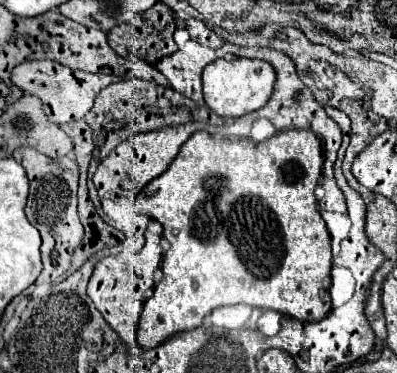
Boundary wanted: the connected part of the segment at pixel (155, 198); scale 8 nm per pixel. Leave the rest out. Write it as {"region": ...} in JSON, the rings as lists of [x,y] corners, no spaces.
{"region":[[[204,130],[194,132],[182,144],[178,156],[168,166],[168,170],[162,176],[154,178],[150,184],[146,184],[142,188],[142,192],[136,196],[136,210],[140,214],[146,214],[146,216],[158,220],[164,226],[164,232],[162,232],[164,238],[170,242],[170,250],[164,254],[164,262],[162,262],[164,276],[156,284],[154,294],[144,302],[144,312],[142,312],[140,322],[138,322],[136,334],[138,334],[140,346],[154,348],[154,346],[162,344],[168,336],[174,336],[176,332],[192,330],[198,324],[202,324],[202,320],[208,312],[212,312],[218,306],[226,306],[226,304],[250,304],[250,306],[264,308],[264,310],[276,310],[284,316],[304,320],[304,322],[326,318],[328,312],[332,310],[332,304],[330,304],[332,250],[330,250],[330,234],[328,234],[326,222],[322,220],[320,212],[316,210],[316,196],[314,196],[314,188],[320,180],[322,166],[324,166],[322,140],[318,134],[314,134],[310,130],[282,130],[282,132],[276,132],[272,138],[262,140],[262,142],[254,142],[250,138],[234,138],[234,140],[232,138],[216,138]]]}

